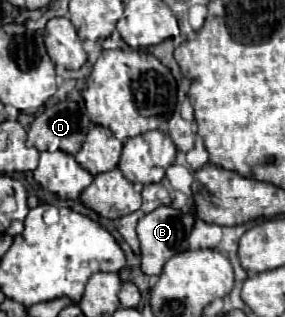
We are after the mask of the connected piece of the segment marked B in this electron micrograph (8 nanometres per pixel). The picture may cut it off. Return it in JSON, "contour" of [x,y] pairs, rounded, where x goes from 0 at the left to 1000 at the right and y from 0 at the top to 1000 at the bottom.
{"contour":[[[551,653],[523,678],[509,678],[481,710],[481,741],[495,760],[495,849],[509,868],[558,868],[579,823],[607,804],[663,785],[663,735],[677,722],[684,685],[663,672],[642,672],[607,653]]]}

